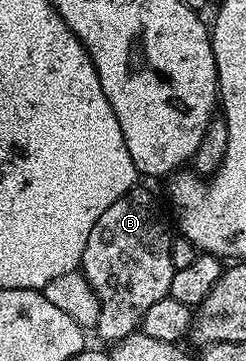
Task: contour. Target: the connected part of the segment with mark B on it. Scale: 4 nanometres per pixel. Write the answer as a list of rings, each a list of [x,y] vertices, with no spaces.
[[[134,188],[125,194],[91,228],[87,248],[83,248],[80,271],[99,300],[99,320],[95,333],[107,344],[121,342],[140,327],[143,316],[155,300],[167,297],[173,265],[171,244],[174,235],[149,190]]]

